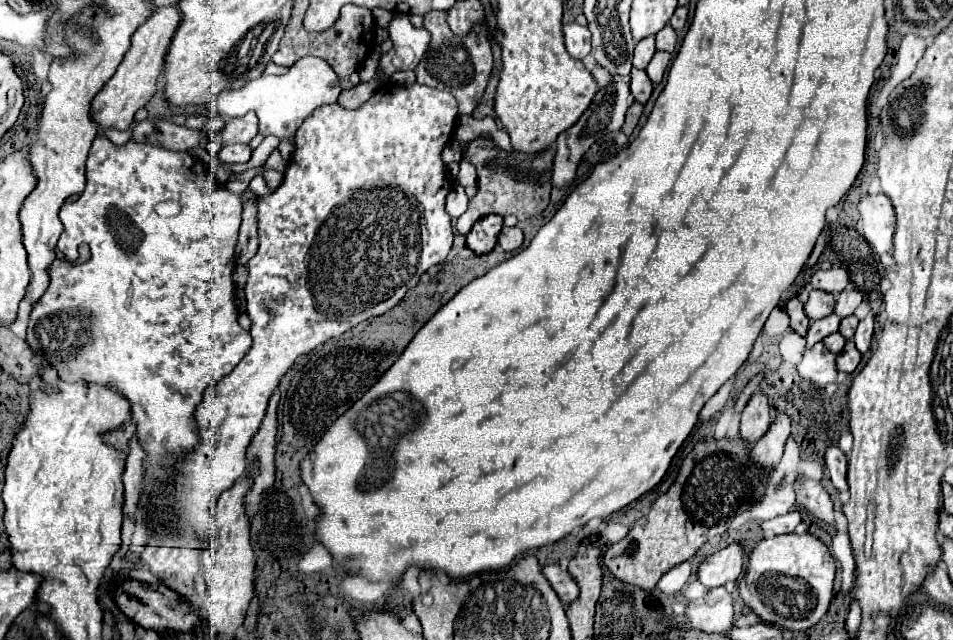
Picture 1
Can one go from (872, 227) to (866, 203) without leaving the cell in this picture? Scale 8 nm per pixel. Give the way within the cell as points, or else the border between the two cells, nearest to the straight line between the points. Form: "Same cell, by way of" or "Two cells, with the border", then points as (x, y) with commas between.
Same cell, by way of (869, 215)

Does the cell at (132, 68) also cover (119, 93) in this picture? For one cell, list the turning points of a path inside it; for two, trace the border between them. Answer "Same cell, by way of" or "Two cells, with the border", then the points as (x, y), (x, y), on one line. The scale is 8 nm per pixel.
Same cell, by way of (124, 94)

